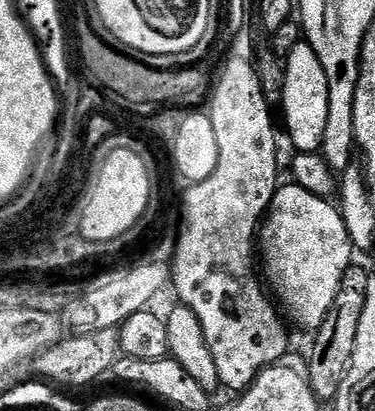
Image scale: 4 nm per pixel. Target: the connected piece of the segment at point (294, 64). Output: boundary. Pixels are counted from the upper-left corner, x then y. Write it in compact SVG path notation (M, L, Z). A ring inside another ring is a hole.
M299 40L296 48L292 48L290 54L285 55L284 67L286 79L283 86L283 100L280 112L286 117L286 130L290 133L290 142L293 148L300 154L312 154L322 149L322 137L324 127L328 125L328 76L324 76L324 64L320 64L320 58L305 40Z

